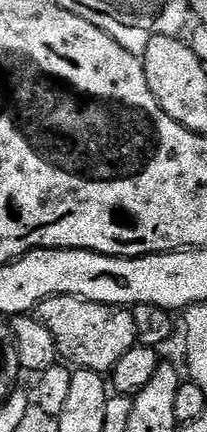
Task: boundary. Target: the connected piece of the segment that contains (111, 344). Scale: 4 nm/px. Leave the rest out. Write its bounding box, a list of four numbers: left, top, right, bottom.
[36,294,138,371]

